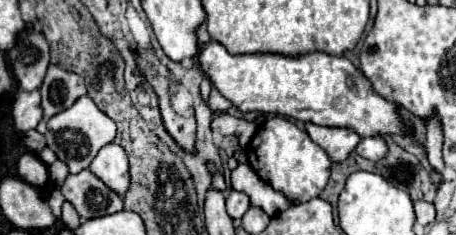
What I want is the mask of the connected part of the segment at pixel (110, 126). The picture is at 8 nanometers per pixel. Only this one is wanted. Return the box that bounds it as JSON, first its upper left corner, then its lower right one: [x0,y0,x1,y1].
[46,97,116,173]

